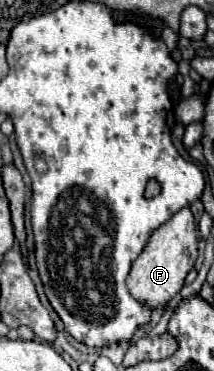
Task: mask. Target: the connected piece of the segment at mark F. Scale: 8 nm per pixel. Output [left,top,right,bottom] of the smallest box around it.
[127,208,197,310]

